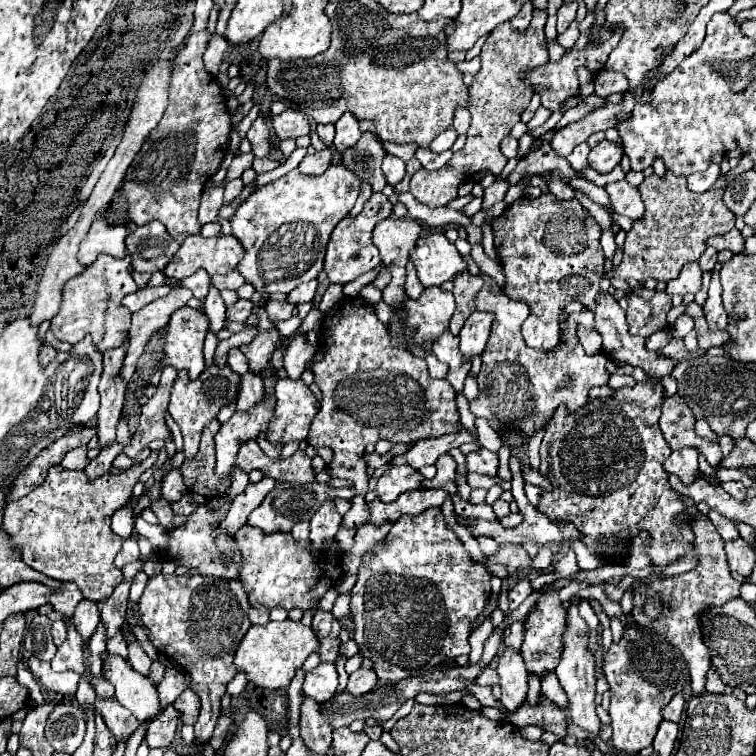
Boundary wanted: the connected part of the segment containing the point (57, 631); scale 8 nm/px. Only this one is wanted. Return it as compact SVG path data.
M62 619L52 625L52 637L54 637L56 647L60 647L64 643L64 639L66 639L66 623Z

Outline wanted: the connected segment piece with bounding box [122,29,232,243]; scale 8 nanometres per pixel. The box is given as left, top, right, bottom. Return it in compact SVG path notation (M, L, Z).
M206 29L188 35L186 45L176 57L168 109L158 127L150 133L148 141L142 145L138 165L130 167L122 187L130 219L136 225L146 225L152 219L158 219L178 243L182 243L188 235L198 235L202 229L198 223L200 197L206 181L220 169L224 145L228 145L232 129L222 87L202 63L202 55L210 39L212 33Z

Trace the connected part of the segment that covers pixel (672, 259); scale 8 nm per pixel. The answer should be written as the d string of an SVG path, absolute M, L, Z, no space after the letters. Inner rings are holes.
M746 155L740 159L738 167L730 169L724 177L716 181L716 185L706 191L706 193L692 193L686 187L686 181L682 177L672 175L670 171L666 173L664 179L658 175L650 175L644 179L644 183L638 187L642 201L646 205L646 215L640 221L634 221L632 231L626 235L626 245L624 245L624 257L622 263L614 269L610 269L604 277L612 279L650 279L654 277L656 281L672 281L684 267L684 263L698 261L700 255L706 249L706 239L712 235L722 235L734 229L734 219L732 211L724 207L722 203L722 193L726 181L732 177L742 175L744 171L752 169L752 159Z

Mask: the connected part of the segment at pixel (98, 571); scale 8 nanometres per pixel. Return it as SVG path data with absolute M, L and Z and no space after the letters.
M152 451L140 465L116 475L104 473L94 481L88 481L84 471L68 471L60 465L52 467L42 485L26 497L6 505L2 529L12 535L26 565L36 567L36 571L58 581L74 581L84 599L106 601L124 579L122 571L114 565L122 539L110 529L110 519L114 511L130 501L138 477L150 469L156 459L158 451Z

